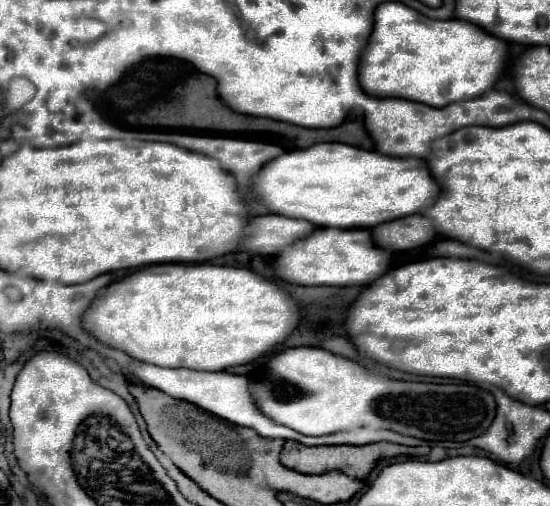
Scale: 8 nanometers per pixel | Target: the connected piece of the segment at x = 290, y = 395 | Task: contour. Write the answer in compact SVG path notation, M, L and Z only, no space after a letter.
M312 346L286 348L274 354L268 360L264 382L252 380L250 390L254 392L254 404L264 416L306 436L374 426L428 442L464 442L484 434L496 416L492 394L474 384L396 382L368 372L348 358Z

